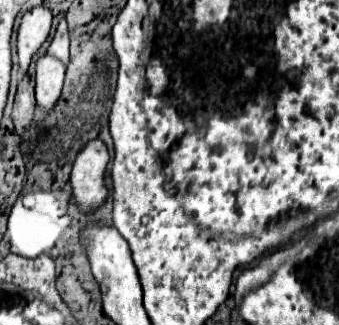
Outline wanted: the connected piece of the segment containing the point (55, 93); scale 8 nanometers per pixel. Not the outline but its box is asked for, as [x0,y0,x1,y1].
[36,53,66,113]

